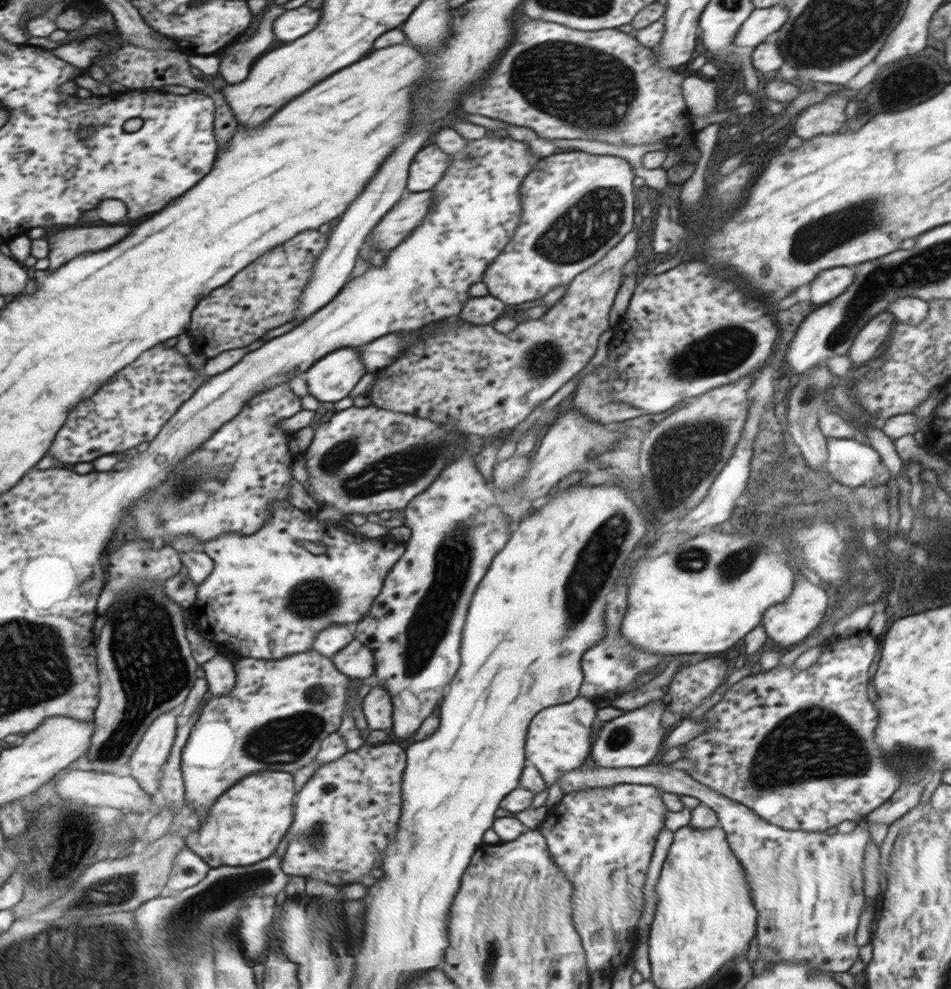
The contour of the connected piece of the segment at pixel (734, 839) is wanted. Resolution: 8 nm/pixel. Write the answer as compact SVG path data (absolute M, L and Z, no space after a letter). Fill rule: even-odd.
M589 759L578 768L565 772L557 782L560 783L561 790L567 793L611 787L620 783L638 783L659 787L662 792L698 798L702 804L712 808L712 811L717 814L718 826L724 830L729 847L744 868L753 903L758 911L755 937L758 940L759 956L762 960L769 963L783 960L806 962L812 971L824 970L825 972L846 972L858 960L860 948L856 945L855 934L863 909L860 904L864 904L864 898L860 902L860 896L856 896L856 874L858 872L862 874L864 850L868 840L872 838L872 833L864 829L862 824L856 824L854 831L850 834L839 834L835 829L829 832L785 830L764 821L745 805L700 784L688 772L672 769L670 765L661 763L638 768L606 768L604 770Z

